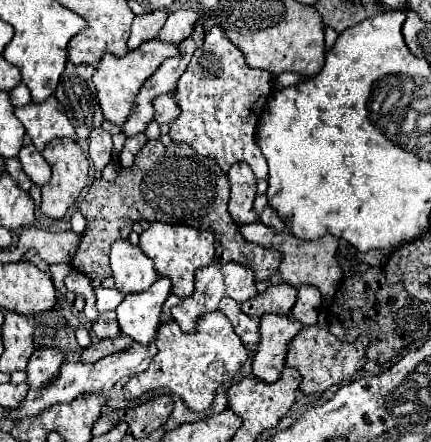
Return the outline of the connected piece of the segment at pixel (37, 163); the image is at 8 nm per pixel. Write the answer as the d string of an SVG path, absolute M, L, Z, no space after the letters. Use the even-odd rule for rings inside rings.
M23 145L17 157L19 157L21 165L23 165L23 171L29 175L29 179L35 185L45 185L49 181L51 167L33 145Z

